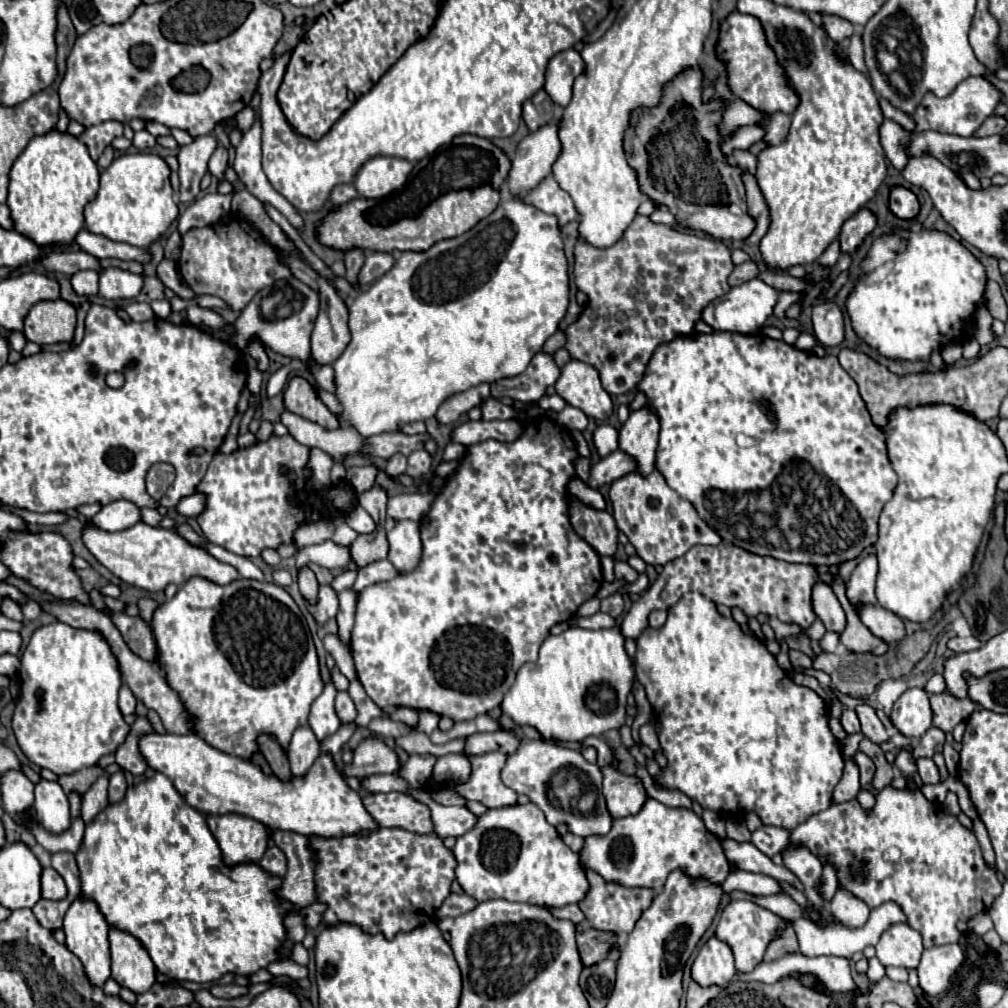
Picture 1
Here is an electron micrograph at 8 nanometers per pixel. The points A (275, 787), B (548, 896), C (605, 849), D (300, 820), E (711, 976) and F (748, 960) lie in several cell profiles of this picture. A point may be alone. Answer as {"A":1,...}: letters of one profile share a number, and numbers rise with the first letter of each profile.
{"A":1,"B":2,"C":3,"D":1,"E":4,"F":5}

